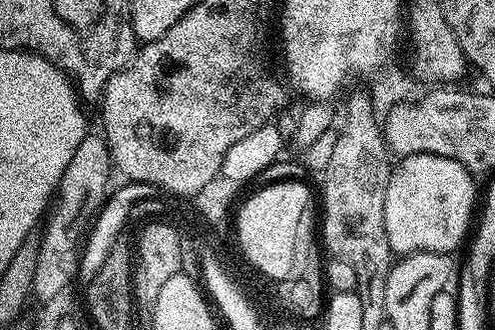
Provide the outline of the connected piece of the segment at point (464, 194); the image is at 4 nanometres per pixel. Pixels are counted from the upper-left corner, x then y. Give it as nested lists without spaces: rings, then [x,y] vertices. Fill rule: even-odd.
[[[409,154],[400,157],[394,163],[389,188],[385,192],[385,233],[389,235],[392,255],[406,256],[421,252],[451,254],[459,245],[462,247],[472,229],[473,211],[477,206],[474,181],[476,182],[476,179],[470,170],[457,160],[449,160],[445,156]]]

